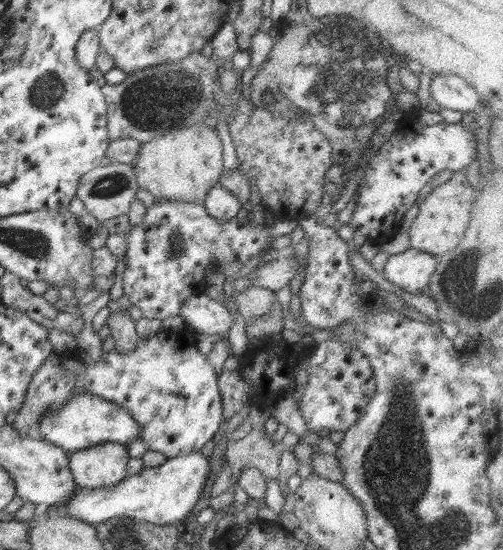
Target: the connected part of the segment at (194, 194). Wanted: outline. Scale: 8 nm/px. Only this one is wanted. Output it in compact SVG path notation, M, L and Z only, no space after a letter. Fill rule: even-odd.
M192 125L170 131L141 145L133 168L141 188L147 189L156 199L204 203L206 194L219 185L223 172L222 143L209 126Z

